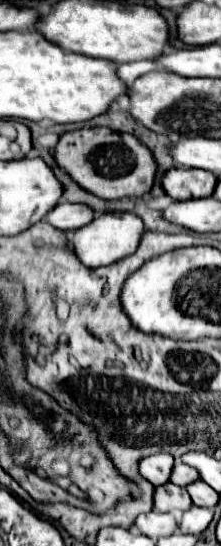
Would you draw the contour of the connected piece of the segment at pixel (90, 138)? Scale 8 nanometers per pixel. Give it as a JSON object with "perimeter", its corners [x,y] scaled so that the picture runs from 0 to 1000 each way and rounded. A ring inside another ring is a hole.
{"perimeter":[[[367,234],[285,245],[240,282],[267,304],[294,308],[357,341],[466,366],[629,363],[665,355],[701,333],[710,300],[692,278],[602,245],[511,242],[493,234]]]}

